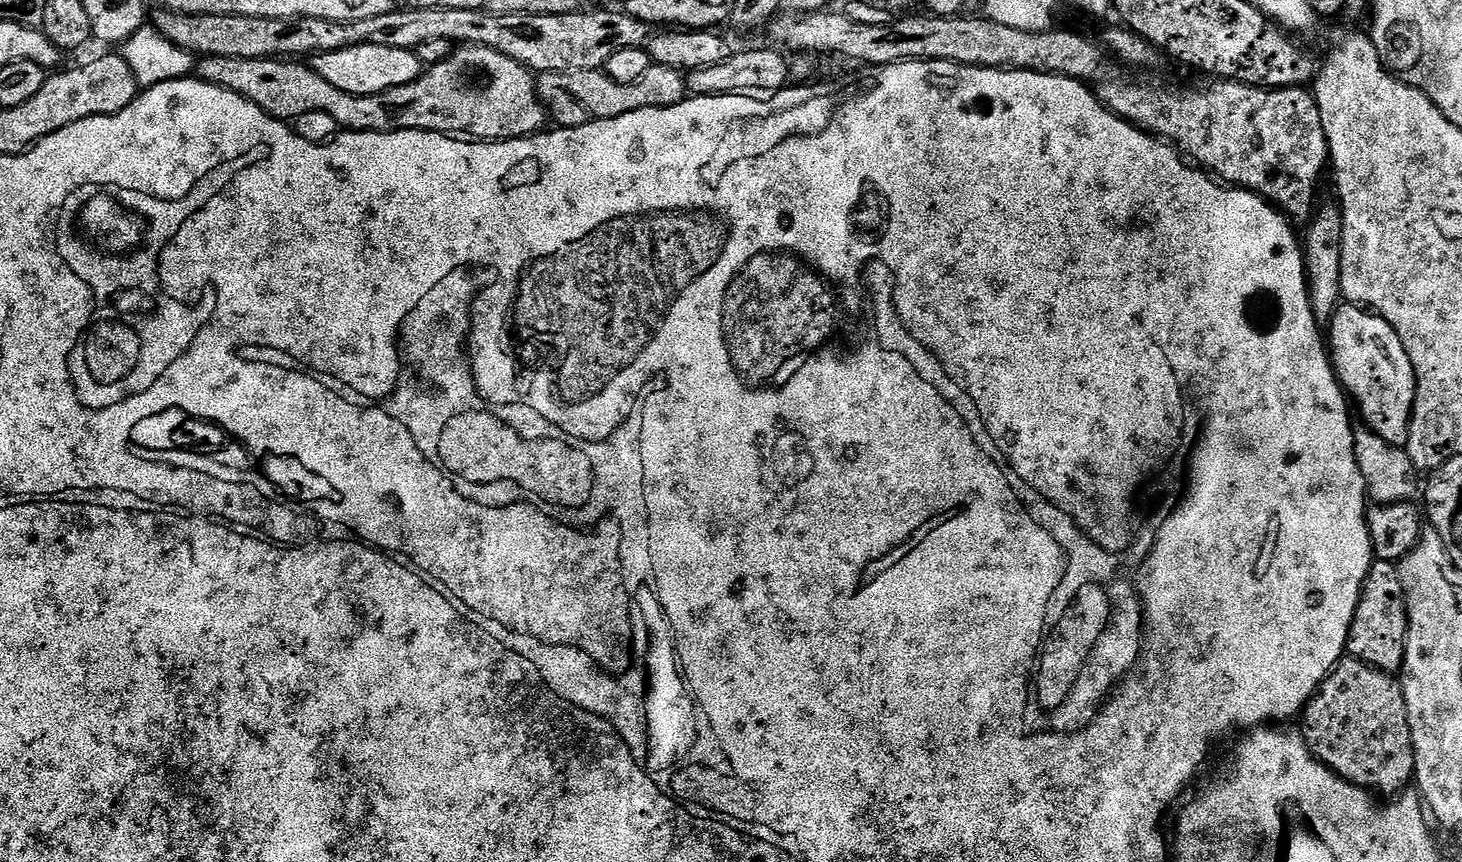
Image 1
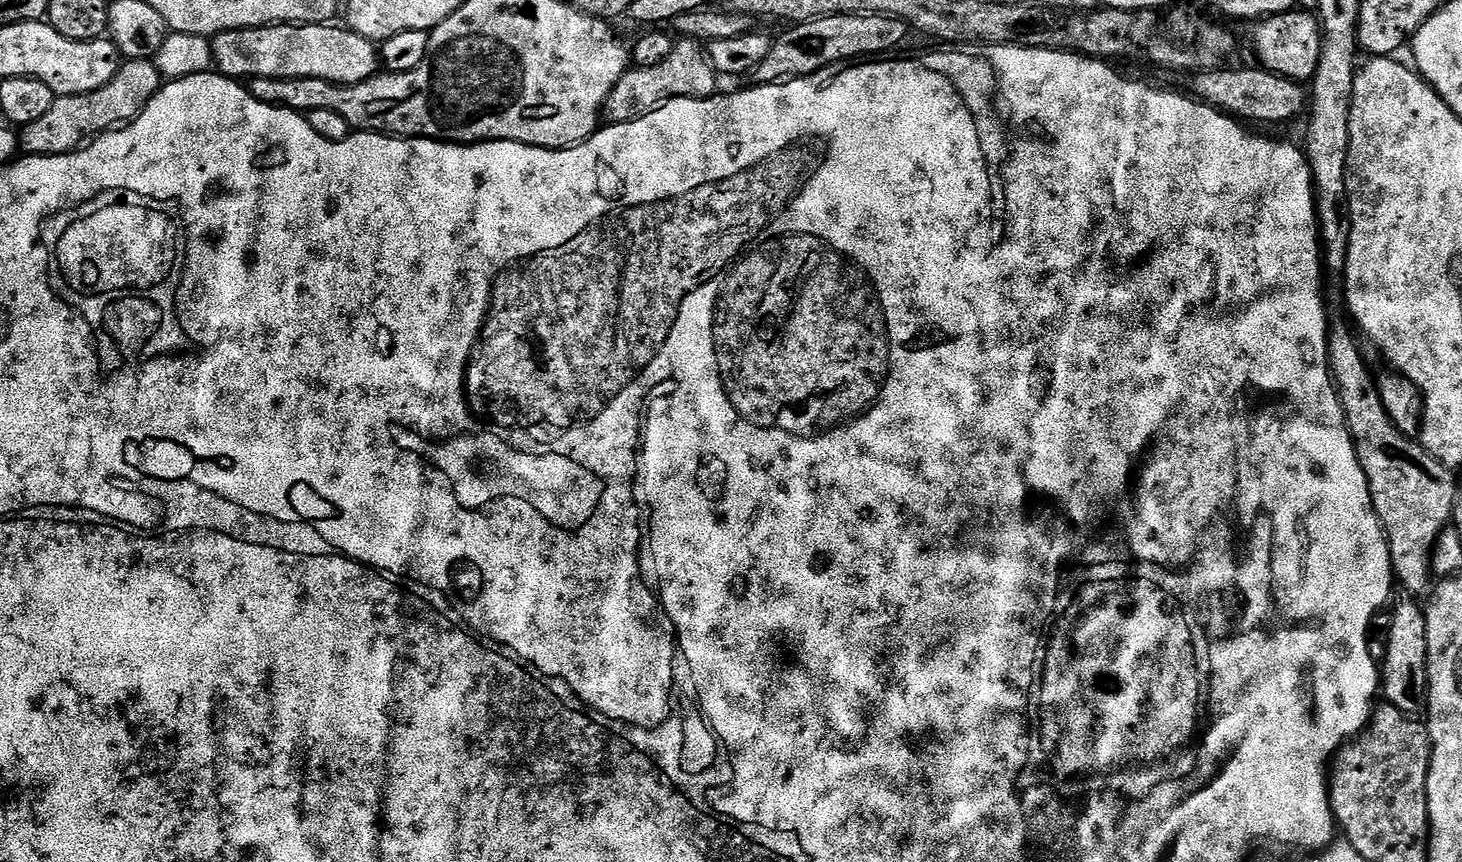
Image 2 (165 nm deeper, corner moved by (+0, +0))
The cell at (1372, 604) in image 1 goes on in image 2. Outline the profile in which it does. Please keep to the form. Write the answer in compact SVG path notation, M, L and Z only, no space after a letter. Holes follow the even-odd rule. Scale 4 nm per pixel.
M1411 594L1401 595L1392 612L1388 645L1382 656L1382 696L1387 703L1409 714L1420 714L1428 707L1428 643L1426 618L1421 601Z

